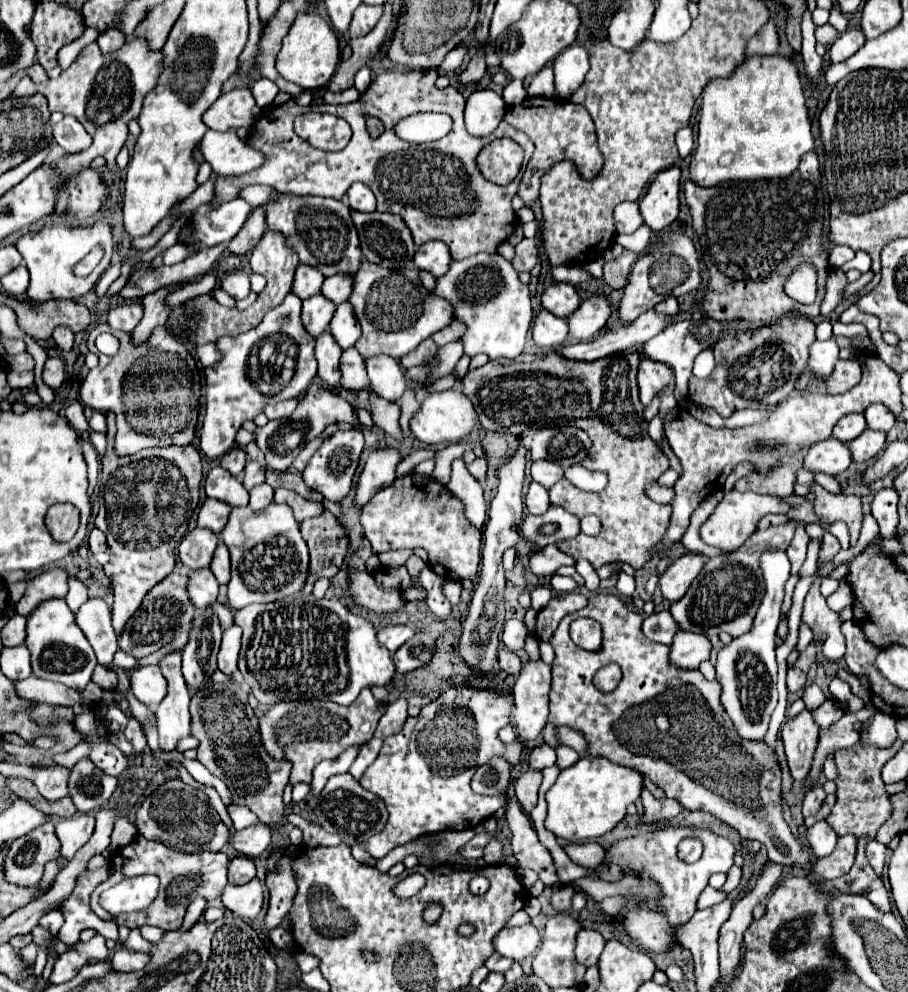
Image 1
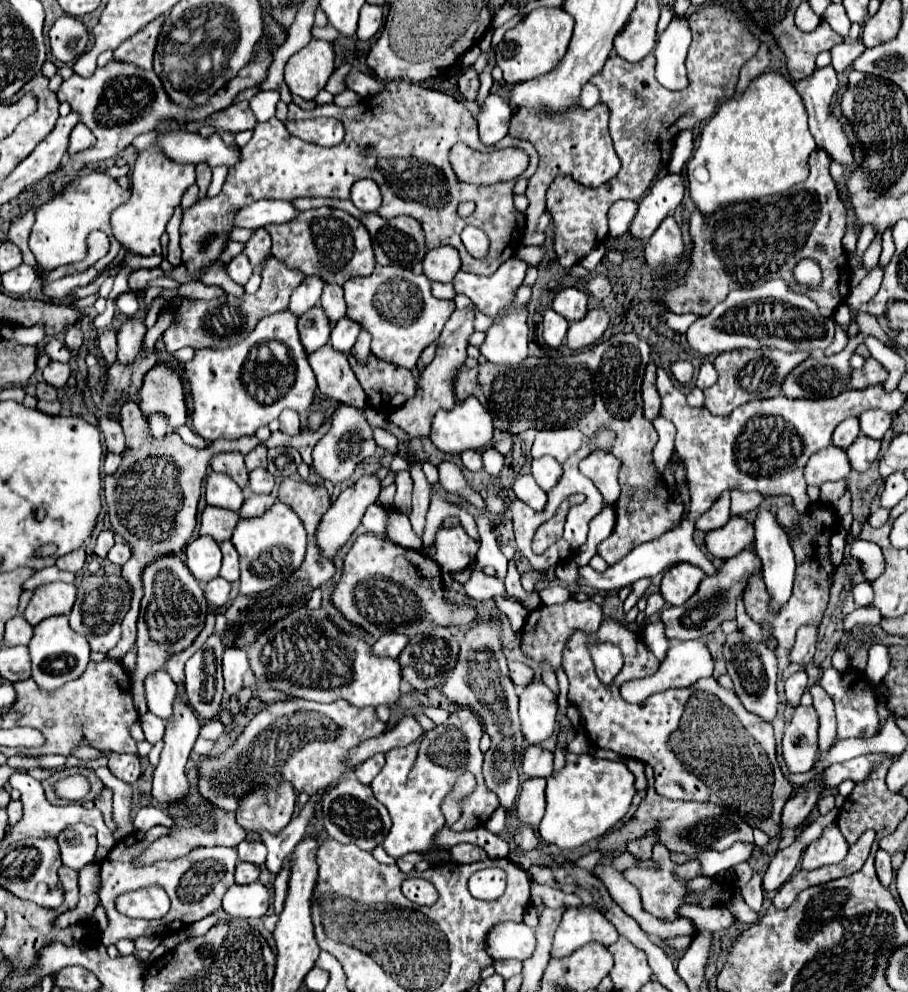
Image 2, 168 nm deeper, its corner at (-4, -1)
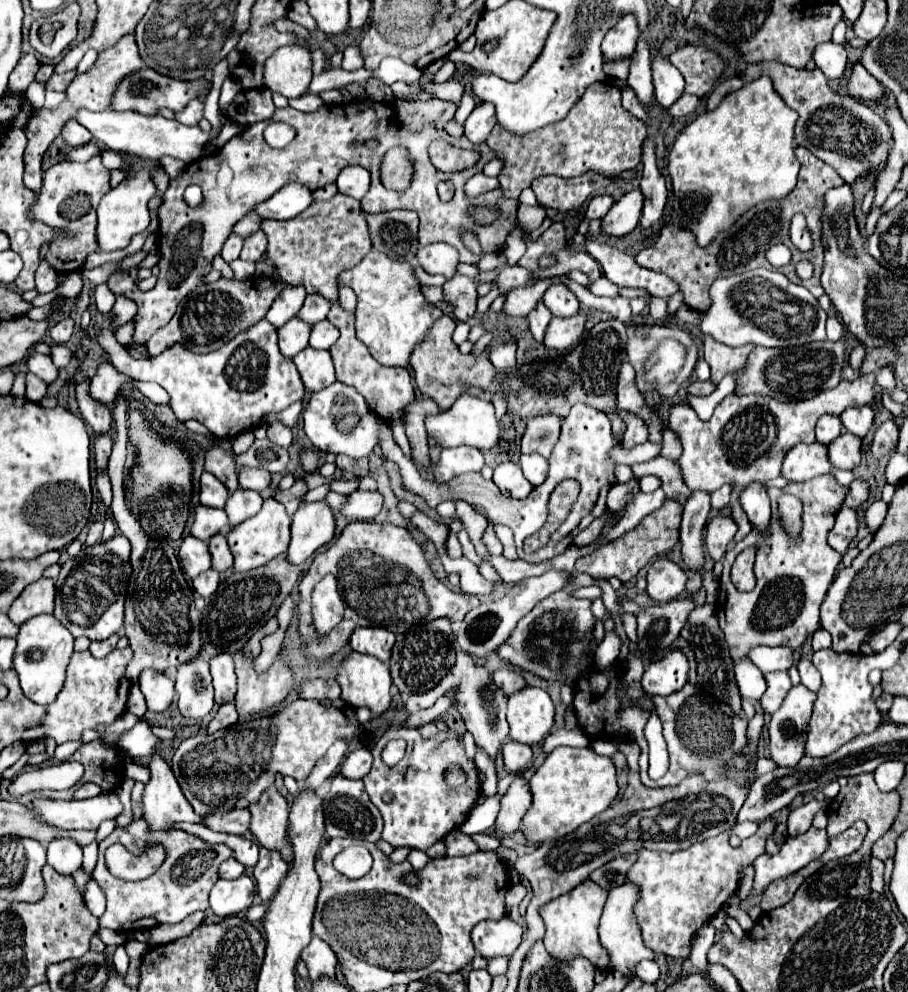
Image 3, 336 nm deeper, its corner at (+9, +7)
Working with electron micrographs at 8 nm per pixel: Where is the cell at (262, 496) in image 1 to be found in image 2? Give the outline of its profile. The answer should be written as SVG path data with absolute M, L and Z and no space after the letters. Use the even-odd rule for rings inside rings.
M249 495L239 511L241 517L261 517L265 511L271 509L271 505L275 503L273 495Z

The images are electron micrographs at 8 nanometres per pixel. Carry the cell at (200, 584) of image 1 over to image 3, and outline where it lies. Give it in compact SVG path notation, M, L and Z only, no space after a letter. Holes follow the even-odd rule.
M208 569L208 571L200 573L200 575L192 581L192 585L194 585L194 591L196 591L198 595L210 597L210 595L218 589L218 571Z

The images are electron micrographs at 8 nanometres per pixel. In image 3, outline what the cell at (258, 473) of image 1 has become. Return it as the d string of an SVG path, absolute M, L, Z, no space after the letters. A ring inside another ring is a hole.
M242 467L238 471L238 481L242 489L254 489L254 491L264 491L270 485L270 473L264 469L252 469L252 467Z

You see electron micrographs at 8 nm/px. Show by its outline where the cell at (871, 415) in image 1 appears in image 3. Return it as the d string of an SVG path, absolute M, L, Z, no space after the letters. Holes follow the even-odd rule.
M864 405L864 407L850 407L850 409L846 409L840 415L840 419L842 419L842 425L844 425L844 429L848 433L864 437L870 431L870 427L872 427L874 411L868 405Z

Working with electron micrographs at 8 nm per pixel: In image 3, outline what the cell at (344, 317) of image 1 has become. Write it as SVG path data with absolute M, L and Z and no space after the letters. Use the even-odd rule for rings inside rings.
M318 321L314 327L312 327L312 335L310 335L310 347L314 349L330 349L332 343L338 339L338 329L328 321Z

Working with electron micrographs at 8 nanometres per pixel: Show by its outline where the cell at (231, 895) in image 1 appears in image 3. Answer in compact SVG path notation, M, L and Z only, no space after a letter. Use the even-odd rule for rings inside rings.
M242 875L234 881L220 879L210 891L210 907L218 917L232 917L246 911L254 899L254 881Z

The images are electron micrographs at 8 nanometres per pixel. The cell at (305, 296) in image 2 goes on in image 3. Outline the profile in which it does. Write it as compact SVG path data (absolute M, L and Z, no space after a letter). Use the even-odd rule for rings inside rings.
M286 285L282 289L282 295L278 295L270 311L266 313L266 319L274 323L274 327L282 327L288 319L298 315L304 303L304 297L306 297L306 289L302 285Z

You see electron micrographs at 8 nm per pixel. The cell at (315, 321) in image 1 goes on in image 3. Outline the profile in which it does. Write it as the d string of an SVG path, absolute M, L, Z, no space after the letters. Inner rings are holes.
M292 317L284 327L278 329L278 339L280 339L280 351L286 357L294 357L300 353L304 347L308 347L312 325L302 321L300 317Z

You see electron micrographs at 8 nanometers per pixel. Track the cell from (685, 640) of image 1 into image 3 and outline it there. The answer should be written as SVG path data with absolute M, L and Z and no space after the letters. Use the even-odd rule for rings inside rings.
M670 649L662 659L644 665L642 687L652 695L670 695L680 691L688 679L688 659L680 649Z

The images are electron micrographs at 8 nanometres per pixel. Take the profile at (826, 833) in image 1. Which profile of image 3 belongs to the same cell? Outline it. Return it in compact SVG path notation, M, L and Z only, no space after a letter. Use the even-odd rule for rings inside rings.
M810 827L806 833L786 839L784 845L776 855L760 855L754 861L756 877L754 887L748 899L764 893L768 883L772 883L778 877L786 877L802 867L806 867L810 861L818 859L828 849L828 833L826 829Z

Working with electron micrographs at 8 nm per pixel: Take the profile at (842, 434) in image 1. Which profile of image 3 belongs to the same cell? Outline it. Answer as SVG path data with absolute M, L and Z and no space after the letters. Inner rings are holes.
M822 415L816 425L816 441L822 445L832 443L842 433L842 421L834 415Z

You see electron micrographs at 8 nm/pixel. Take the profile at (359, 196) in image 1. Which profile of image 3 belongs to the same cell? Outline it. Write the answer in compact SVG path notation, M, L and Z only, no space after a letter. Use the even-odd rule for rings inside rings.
M358 165L344 167L338 175L336 185L338 185L338 191L342 195L362 199L366 195L366 191L370 189L370 173L364 167L358 167Z

